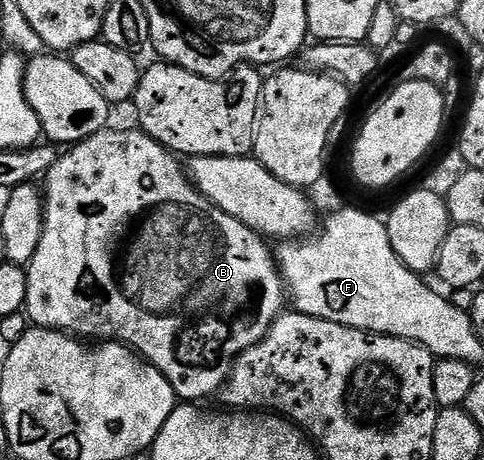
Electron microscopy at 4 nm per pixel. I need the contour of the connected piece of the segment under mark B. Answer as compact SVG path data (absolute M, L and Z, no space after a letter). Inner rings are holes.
M108 127L70 146L45 175L46 181L41 243L37 243L37 255L33 255L31 262L25 266L25 312L30 324L40 329L58 329L68 335L94 339L99 343L118 341L130 347L144 361L163 372L165 379L169 379L169 383L175 388L176 398L184 402L199 403L202 402L202 397L209 396L214 389L215 392L222 390L227 378L231 376L231 366L235 358L246 349L252 349L285 309L283 274L279 272L273 249L267 246L270 244L245 223L233 219L233 215L225 215L225 211L202 197L187 177L180 158L163 145L158 145L150 135L138 127Z

